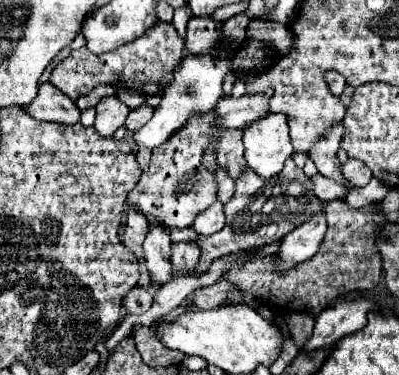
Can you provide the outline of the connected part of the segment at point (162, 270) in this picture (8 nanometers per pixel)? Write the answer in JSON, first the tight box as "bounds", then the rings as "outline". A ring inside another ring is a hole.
{"bounds":[143,225,173,287],"outline":[[[161,225],[149,227],[149,235],[143,243],[143,251],[145,251],[145,265],[151,273],[151,281],[157,283],[159,287],[169,283],[173,279],[173,269],[169,261],[171,239],[167,231],[161,229]]]}

